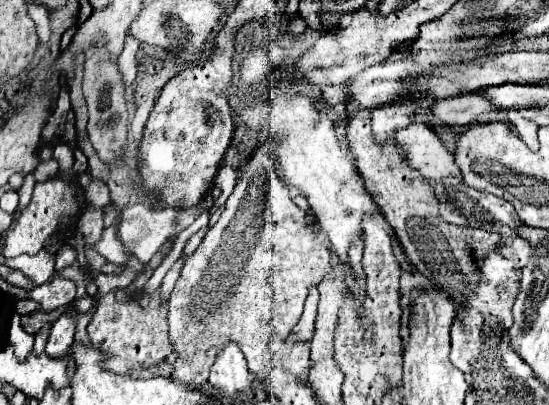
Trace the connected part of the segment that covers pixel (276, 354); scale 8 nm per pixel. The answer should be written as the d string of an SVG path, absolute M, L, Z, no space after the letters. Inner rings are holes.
M266 141L242 167L240 179L226 201L224 213L206 233L198 249L186 259L180 279L168 299L168 335L174 345L174 353L178 355L174 361L174 377L184 385L196 389L202 387L208 381L216 353L220 353L228 343L236 343L240 347L250 371L260 383L266 381L272 369L284 369L298 377L308 373L312 367L310 347L306 341L294 341L292 329L302 317L310 287L320 285L330 273L330 249L324 241L318 241L310 217L294 205L290 189L282 185L276 173L274 145Z

